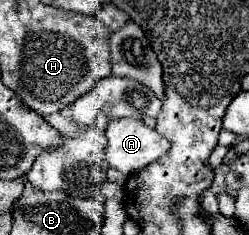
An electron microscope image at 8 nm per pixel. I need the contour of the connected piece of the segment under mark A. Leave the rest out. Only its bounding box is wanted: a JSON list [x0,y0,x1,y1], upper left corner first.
[106,120,170,174]

